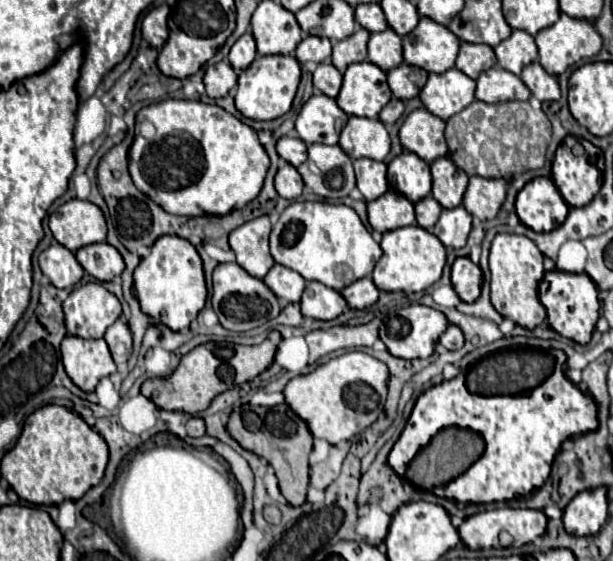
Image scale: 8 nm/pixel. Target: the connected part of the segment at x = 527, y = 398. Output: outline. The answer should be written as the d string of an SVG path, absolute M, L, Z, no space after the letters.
M562 350L552 351L555 363L553 363L551 375L547 375L541 383L537 383L537 387L531 387L529 391L523 391L517 395L477 395L477 393L471 393L467 389L463 373L459 373L451 381L443 381L443 383L427 389L417 399L413 413L411 413L399 441L395 443L393 451L389 453L389 465L401 475L407 471L415 453L421 447L425 447L437 431L451 427L451 425L469 427L469 429L481 433L481 437L485 439L485 443L487 443L485 455L479 461L475 461L463 475L459 475L457 479L453 479L445 485L445 497L447 499L453 499L459 503L493 503L493 501L519 499L519 497L525 497L527 493L539 489L551 473L551 465L553 465L557 451L561 449L561 443L575 433L585 433L585 431L597 429L597 403L593 403L591 395L583 393L573 381L567 379L567 375L565 375L566 354Z

